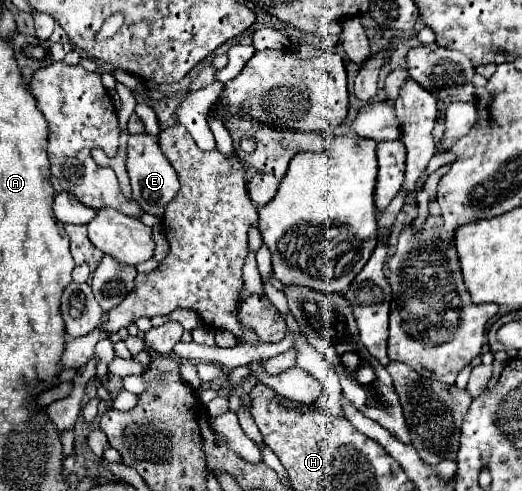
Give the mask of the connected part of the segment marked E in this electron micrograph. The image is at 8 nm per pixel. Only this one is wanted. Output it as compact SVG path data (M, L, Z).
M148 133L130 135L126 145L126 169L128 169L128 177L132 185L132 195L140 203L144 213L162 217L166 205L176 197L180 183L170 161L164 157L164 153L158 147L158 137Z

